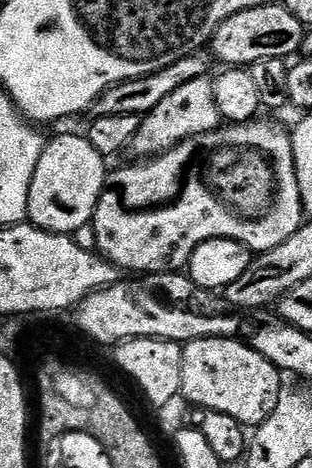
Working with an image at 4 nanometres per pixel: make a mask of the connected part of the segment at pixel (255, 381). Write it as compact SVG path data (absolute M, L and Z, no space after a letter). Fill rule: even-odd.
M209 337L208 339L196 339L185 342L182 350L182 370L180 371L180 383L182 384L181 396L187 397L191 406L199 409L211 409L220 411L224 415L232 415L244 427L257 427L264 423L264 419L276 407L278 394L284 388L283 374L264 355L252 351L239 341L224 339L223 337Z

